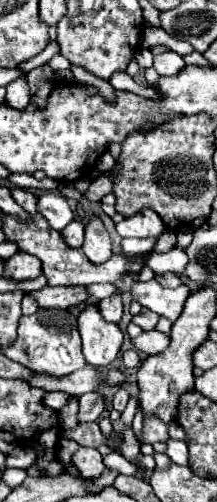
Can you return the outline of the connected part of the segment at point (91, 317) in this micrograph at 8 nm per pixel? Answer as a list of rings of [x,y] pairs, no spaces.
[[[90,304],[78,316],[78,328],[86,362],[92,366],[108,366],[120,352],[124,340],[120,326],[104,320],[98,304]]]

